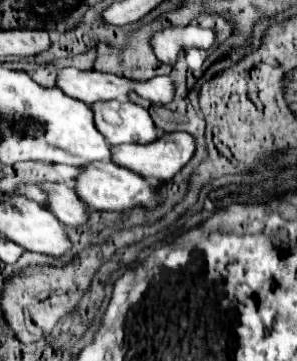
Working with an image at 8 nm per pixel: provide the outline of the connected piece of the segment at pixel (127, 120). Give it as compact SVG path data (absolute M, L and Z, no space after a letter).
M101 102L93 104L97 130L111 146L119 144L151 144L161 138L149 112L133 102Z

